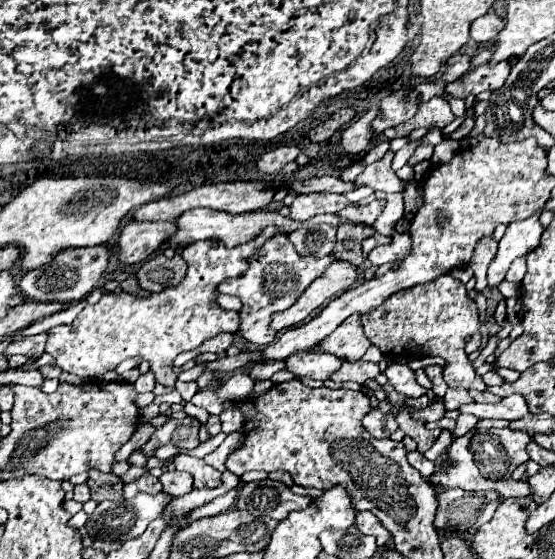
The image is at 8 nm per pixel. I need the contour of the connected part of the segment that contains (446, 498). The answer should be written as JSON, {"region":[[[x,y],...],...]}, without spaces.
{"region":[[[447,489],[439,493],[435,529],[451,535],[467,535],[467,531],[473,529],[483,507],[493,499],[503,501],[495,491],[469,493],[463,489]]]}

